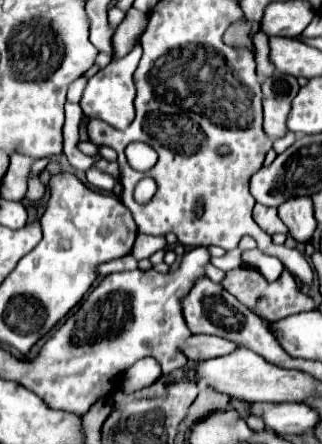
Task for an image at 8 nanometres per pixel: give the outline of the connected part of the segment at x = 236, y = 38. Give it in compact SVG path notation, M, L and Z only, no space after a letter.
M249 19L235 21L223 35L223 41L231 47L245 47L255 55L255 45L253 45L253 35L259 31L259 23L251 23Z

